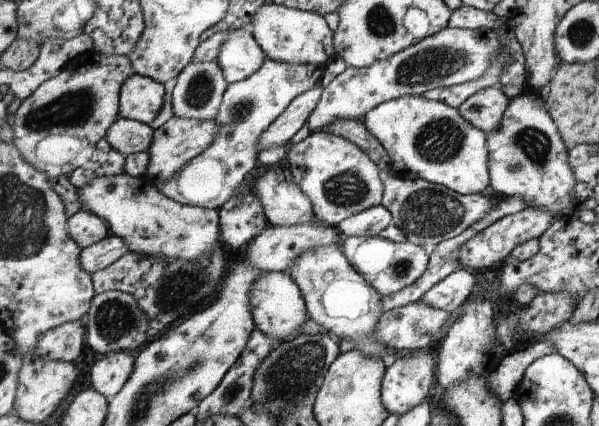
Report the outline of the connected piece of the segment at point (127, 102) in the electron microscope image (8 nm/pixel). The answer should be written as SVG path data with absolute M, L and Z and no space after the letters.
M133 74L123 84L120 96L120 118L149 124L165 106L166 85L140 74Z

